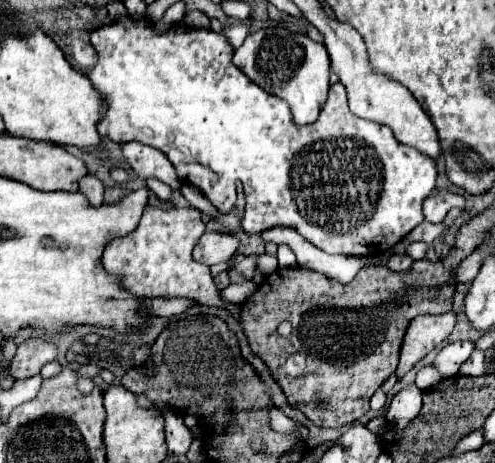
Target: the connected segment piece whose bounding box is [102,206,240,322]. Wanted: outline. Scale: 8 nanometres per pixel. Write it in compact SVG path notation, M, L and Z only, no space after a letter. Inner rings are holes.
M146 206L138 228L114 240L106 246L102 264L106 272L122 276L122 282L134 296L152 296L152 298L192 298L204 306L226 308L240 322L240 306L222 298L216 288L210 268L192 260L194 244L204 232L204 220L200 210L188 208L154 208Z

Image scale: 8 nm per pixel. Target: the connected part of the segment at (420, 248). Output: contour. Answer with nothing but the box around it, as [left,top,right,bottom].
[404,242,428,260]

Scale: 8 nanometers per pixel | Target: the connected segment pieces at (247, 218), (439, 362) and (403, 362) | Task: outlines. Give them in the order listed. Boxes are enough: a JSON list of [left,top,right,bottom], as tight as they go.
[[88,16,436,256],[432,342,474,378],[396,312,456,380]]

